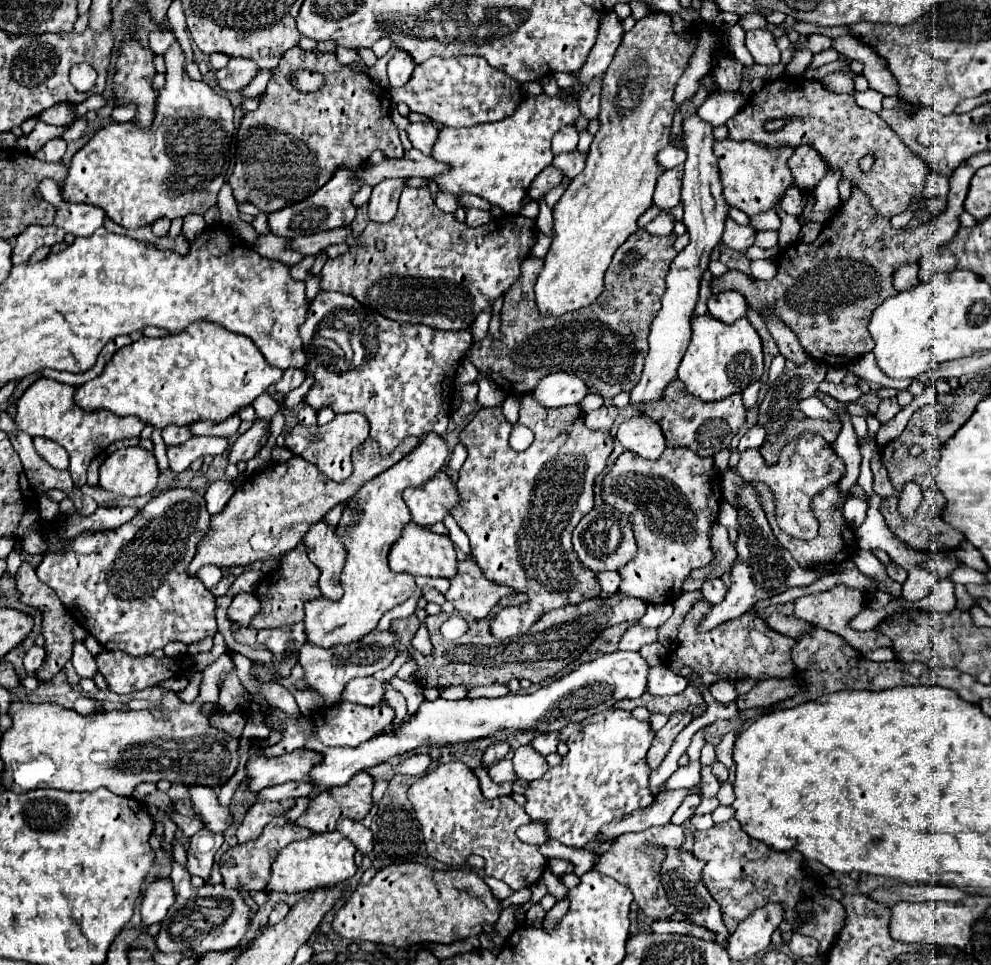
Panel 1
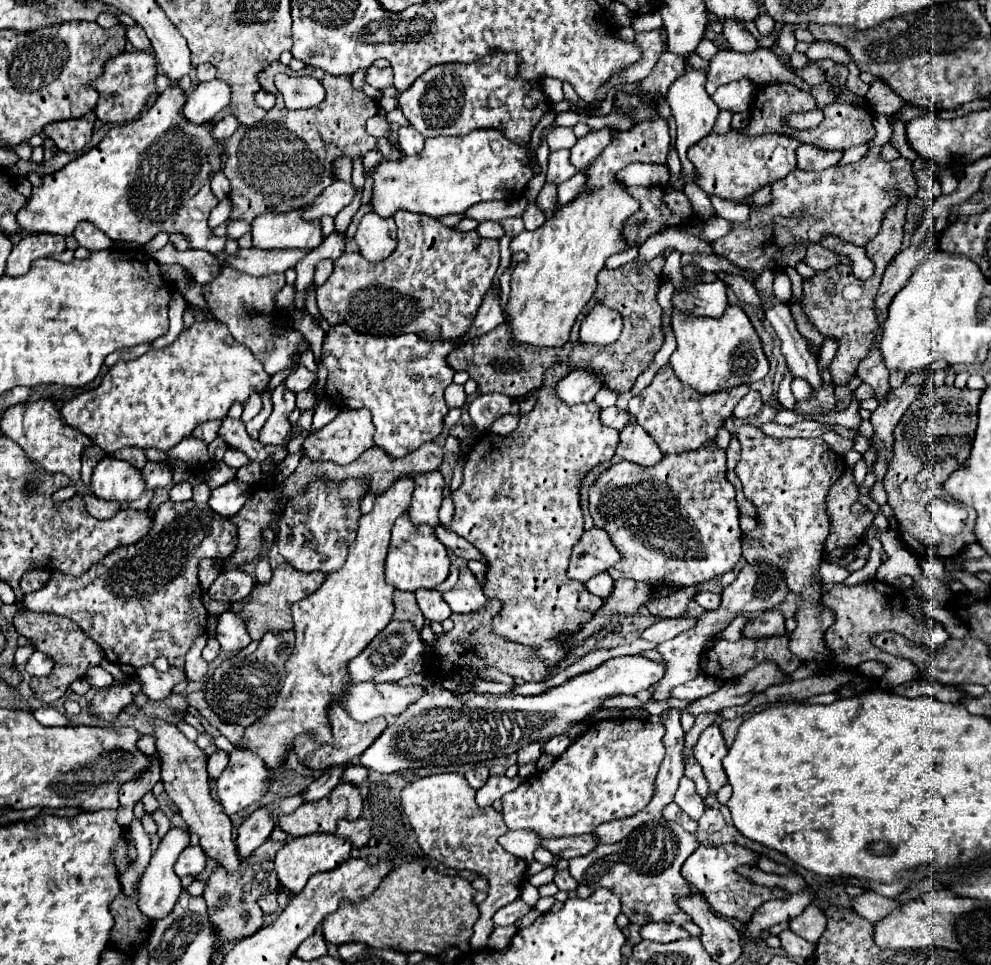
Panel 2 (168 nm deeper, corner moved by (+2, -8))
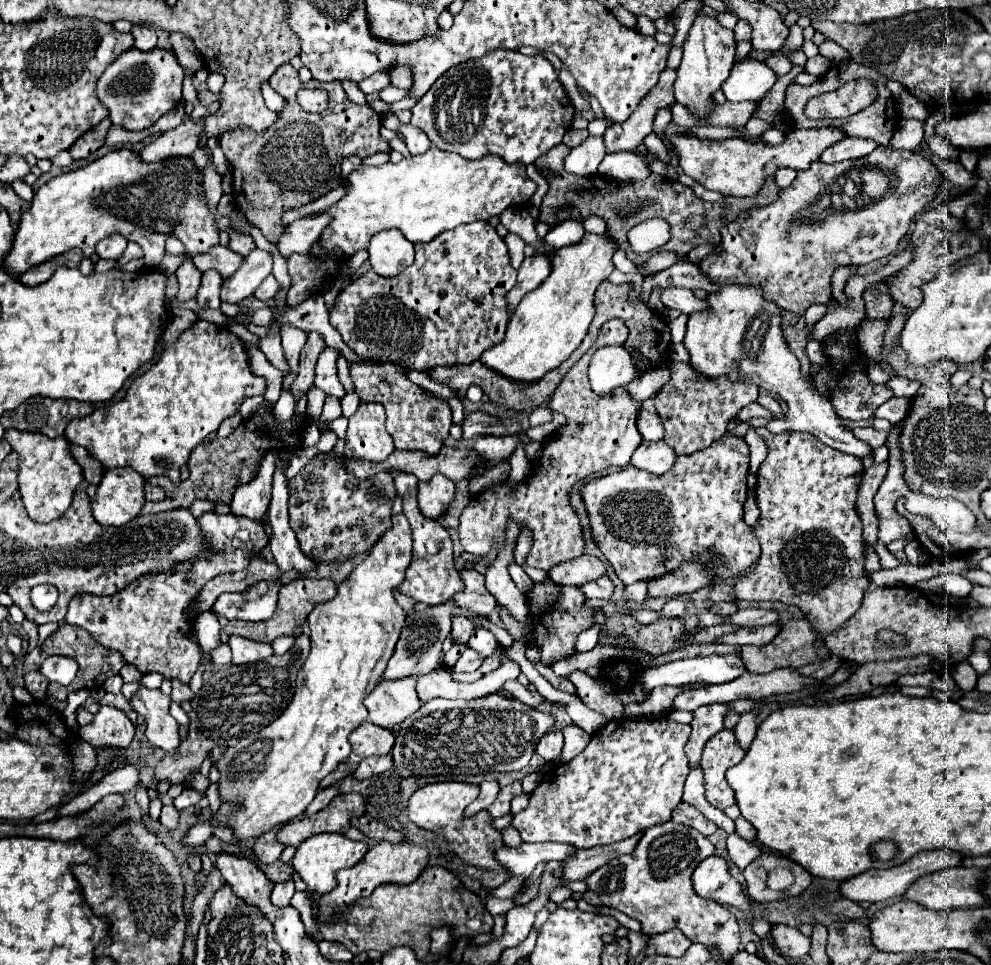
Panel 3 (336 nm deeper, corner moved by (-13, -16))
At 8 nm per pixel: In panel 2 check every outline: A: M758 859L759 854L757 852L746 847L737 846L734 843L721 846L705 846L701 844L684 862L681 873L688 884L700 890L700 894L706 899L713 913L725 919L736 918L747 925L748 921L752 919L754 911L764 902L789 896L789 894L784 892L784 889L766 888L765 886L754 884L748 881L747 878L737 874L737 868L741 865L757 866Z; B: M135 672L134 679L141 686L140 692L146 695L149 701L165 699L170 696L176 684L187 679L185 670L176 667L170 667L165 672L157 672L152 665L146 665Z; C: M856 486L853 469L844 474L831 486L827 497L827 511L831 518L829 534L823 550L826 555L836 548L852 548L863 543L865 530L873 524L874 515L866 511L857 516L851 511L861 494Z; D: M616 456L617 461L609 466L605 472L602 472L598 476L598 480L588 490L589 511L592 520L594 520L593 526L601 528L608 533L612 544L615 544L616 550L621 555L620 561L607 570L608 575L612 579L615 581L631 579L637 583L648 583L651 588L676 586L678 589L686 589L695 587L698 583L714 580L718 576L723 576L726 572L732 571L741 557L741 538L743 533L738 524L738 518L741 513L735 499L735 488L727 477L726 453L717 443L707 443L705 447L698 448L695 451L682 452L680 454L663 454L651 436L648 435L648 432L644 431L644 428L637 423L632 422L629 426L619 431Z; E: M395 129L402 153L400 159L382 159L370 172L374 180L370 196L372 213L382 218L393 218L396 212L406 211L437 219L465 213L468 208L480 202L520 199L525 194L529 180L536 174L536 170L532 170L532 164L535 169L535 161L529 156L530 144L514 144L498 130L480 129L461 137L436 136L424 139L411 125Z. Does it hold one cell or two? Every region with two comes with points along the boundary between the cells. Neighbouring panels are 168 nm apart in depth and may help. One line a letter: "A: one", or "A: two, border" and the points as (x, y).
A: one
B: one
C: one
D: two, border (663, 454), (651, 466), (640, 465), (621, 458), (617, 460)
E: two, border (425, 139), (423, 147), (414, 155), (402, 154)

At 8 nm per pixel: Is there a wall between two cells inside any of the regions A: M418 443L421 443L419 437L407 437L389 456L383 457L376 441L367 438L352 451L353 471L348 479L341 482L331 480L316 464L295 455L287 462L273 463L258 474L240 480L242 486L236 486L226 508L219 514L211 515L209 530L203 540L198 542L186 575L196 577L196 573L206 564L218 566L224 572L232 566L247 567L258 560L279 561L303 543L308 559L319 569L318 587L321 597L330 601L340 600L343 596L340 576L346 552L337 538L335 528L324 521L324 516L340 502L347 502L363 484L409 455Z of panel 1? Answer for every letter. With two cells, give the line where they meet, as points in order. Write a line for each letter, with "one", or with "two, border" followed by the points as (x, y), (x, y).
A: two, border (323, 519), (319, 519), (309, 527), (302, 536), (302, 542)

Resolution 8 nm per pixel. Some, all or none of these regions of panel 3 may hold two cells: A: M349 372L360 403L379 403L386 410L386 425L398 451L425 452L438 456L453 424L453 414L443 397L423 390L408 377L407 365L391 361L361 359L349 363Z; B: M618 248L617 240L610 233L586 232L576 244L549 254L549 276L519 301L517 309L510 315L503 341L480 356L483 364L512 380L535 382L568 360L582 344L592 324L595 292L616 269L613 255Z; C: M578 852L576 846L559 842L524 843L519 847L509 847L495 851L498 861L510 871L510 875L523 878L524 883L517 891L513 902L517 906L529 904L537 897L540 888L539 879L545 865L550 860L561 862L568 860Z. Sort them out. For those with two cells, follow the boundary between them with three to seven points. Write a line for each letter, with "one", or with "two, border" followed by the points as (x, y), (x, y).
A: one
B: one
C: two, border (546, 862), (541, 861), (526, 880)

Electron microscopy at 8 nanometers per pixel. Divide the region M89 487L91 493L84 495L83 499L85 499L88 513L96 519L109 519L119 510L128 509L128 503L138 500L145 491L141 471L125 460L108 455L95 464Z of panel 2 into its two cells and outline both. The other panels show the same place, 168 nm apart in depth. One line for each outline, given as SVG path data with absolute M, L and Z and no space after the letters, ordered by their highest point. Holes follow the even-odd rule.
M108 455L95 464L89 487L92 497L117 503L134 502L145 491L141 471L125 460Z
M84 495L87 511L90 515L96 519L109 519L113 515L117 514L119 510L128 509L128 503L117 503L113 501L99 500L92 495Z

